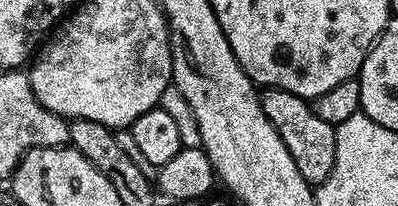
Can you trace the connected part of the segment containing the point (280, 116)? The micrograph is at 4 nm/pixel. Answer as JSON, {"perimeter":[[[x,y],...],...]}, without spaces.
{"perimeter":[[[263,88],[260,96],[264,115],[268,115],[268,123],[272,123],[280,139],[284,139],[284,147],[288,147],[288,155],[292,155],[300,175],[304,175],[311,187],[325,183],[336,159],[335,126],[324,123],[324,119],[316,115],[313,104],[307,98],[292,95],[292,91]]]}

